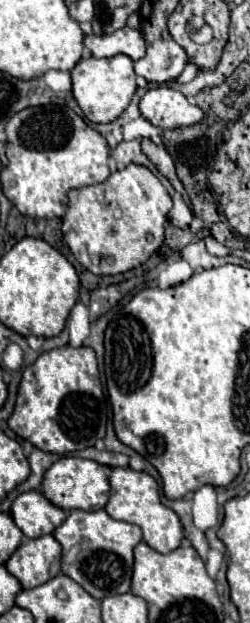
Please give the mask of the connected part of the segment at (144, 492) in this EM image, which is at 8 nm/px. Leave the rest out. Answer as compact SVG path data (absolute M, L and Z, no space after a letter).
M114 468L110 474L110 500L104 510L114 520L124 520L140 526L144 532L144 542L152 546L156 552L172 552L182 542L184 532L178 514L162 504L158 482L146 472L136 472L132 468Z

